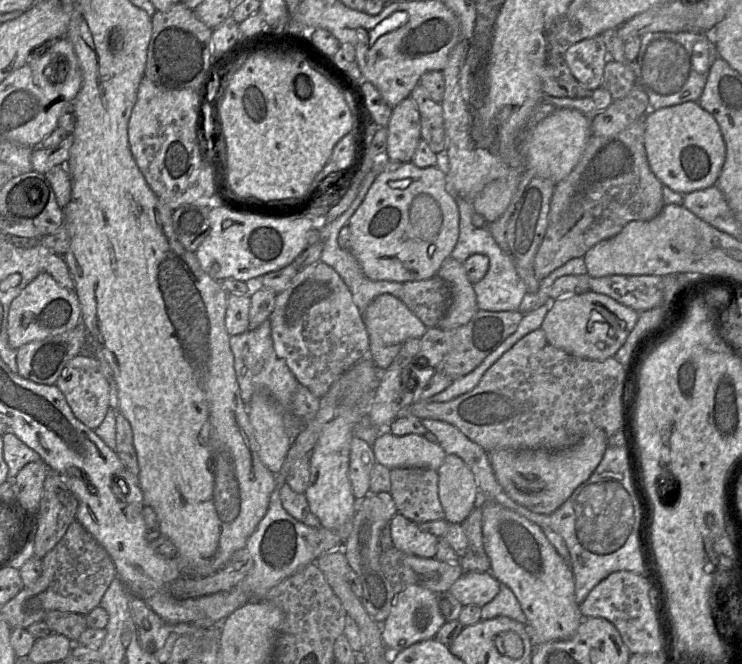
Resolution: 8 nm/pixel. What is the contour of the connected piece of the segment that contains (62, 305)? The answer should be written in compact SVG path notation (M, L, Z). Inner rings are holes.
M46 272L36 276L12 301L7 316L8 343L19 349L26 343L42 340L75 328L81 321L81 308L74 290L57 284Z

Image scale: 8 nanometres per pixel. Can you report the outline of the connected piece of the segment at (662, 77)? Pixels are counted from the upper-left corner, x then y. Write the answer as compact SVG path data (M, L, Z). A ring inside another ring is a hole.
M649 32L641 36L641 44L637 57L631 61L635 74L635 85L648 96L649 110L681 104L687 101L698 102L710 68L718 57L714 40L710 34L694 32Z

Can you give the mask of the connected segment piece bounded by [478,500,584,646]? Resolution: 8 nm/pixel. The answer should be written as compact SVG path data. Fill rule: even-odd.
M480 500L482 511L483 544L490 559L491 574L508 586L517 597L527 619L533 644L570 639L577 631L584 617L575 599L575 582L570 565L561 557L545 536L541 527L503 505Z

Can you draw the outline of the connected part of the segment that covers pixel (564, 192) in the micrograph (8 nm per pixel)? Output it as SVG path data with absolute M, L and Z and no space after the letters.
M641 116L617 134L589 137L578 163L555 185L547 231L534 259L538 280L569 260L583 257L598 242L618 234L628 222L650 220L661 211L663 184L649 167L644 132Z

